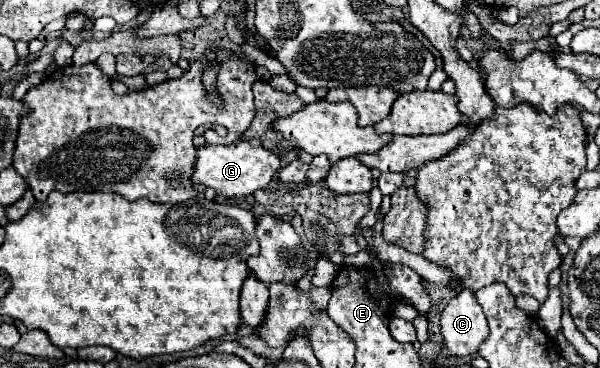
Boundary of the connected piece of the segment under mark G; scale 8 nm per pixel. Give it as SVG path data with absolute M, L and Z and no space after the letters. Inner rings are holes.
M258 138L238 140L230 146L204 144L196 148L192 182L202 184L206 188L214 188L220 196L238 198L238 196L248 196L248 194L254 194L256 190L266 188L278 170L280 170L280 158L274 152L262 148Z

